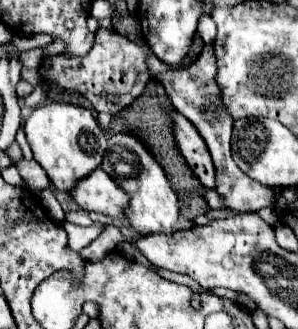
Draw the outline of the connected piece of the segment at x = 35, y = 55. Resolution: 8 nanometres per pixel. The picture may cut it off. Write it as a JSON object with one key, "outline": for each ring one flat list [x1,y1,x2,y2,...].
{"outline":[[34,48,20,54,23,66,29,69,38,68,41,64,41,48]]}

